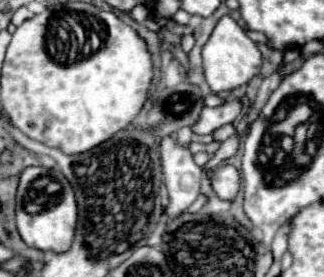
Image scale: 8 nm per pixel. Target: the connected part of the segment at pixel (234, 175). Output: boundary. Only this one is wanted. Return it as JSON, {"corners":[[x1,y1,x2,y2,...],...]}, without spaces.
{"corners":[[223,164,217,168,217,172,213,174,213,182,211,182,215,194,221,200,233,200,241,188,241,176,239,170,233,168,231,164]]}

